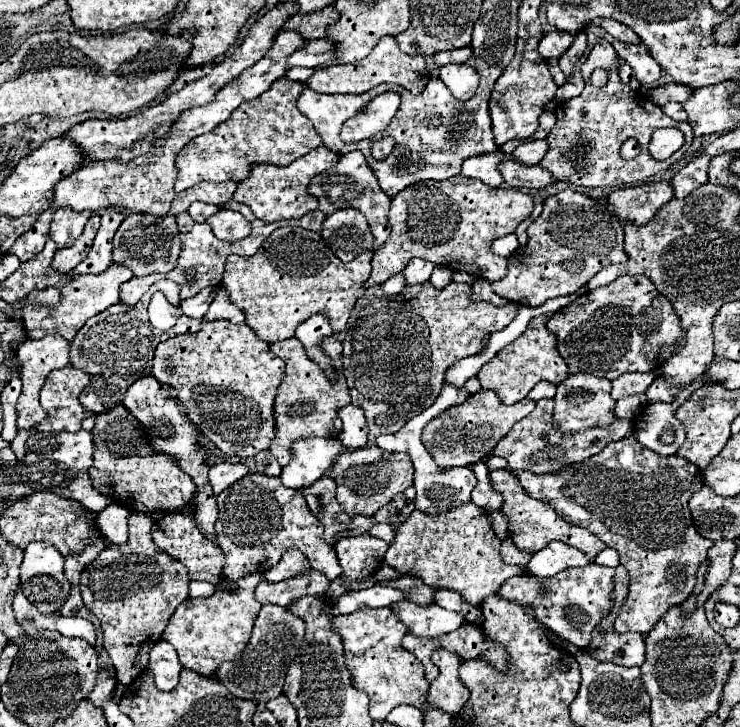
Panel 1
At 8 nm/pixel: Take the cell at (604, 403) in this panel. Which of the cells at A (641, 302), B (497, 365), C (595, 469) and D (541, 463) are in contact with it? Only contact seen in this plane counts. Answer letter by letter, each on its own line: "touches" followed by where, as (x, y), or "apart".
A: touches (592, 374)
B: touches (563, 380)
C: apart
D: touches (576, 433)

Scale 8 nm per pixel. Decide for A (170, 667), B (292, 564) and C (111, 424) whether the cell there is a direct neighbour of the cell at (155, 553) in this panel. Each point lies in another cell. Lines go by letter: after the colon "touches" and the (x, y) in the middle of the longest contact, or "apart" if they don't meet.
A: touches (149, 652)
B: apart
C: touches (140, 511)

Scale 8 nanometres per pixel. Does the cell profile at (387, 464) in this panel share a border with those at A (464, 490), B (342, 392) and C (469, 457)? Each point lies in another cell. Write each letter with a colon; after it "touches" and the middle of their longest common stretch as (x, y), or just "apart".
A: touches (401, 453)
B: apart
C: apart

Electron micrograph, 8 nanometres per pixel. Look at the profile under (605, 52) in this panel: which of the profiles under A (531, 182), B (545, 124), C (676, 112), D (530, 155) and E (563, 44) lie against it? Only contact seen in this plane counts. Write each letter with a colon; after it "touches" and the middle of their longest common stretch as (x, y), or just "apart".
A: touches (548, 172)
B: touches (553, 126)
C: touches (670, 117)
D: touches (545, 152)
E: apart

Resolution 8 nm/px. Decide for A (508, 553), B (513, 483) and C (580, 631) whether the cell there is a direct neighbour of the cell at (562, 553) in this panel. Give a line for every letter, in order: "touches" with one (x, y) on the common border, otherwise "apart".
A: touches (527, 562)
B: touches (566, 544)
C: touches (560, 571)

